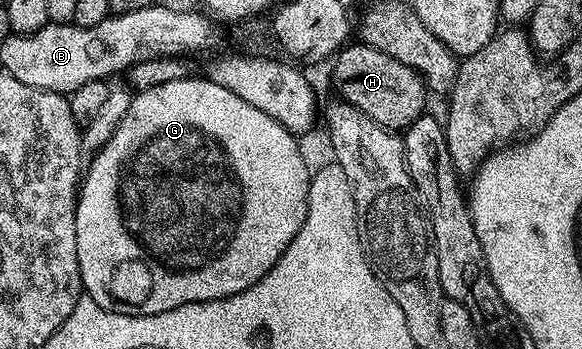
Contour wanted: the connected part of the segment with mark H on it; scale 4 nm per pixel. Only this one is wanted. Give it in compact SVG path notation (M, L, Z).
M346 45L336 52L332 63L333 79L341 90L340 98L355 104L384 127L404 129L426 110L427 88L424 79L415 69L403 65L403 61L395 61L395 57L387 53L364 45Z

